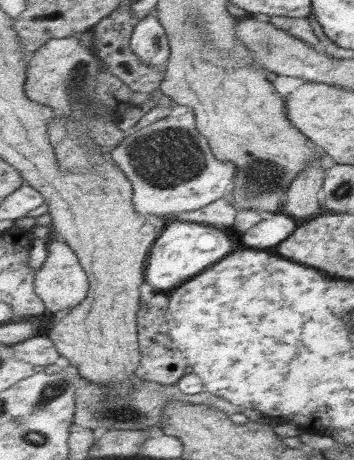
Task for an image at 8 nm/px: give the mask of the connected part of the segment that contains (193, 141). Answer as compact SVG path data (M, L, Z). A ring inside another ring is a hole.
M177 103L172 114L157 123L143 129L132 129L127 132L124 140L111 149L111 159L120 166L132 181L134 187L134 204L140 214L145 215L175 215L185 211L197 211L210 203L223 199L225 193L236 187L236 163L221 161L213 153L208 138L198 129L196 115L193 109Z

